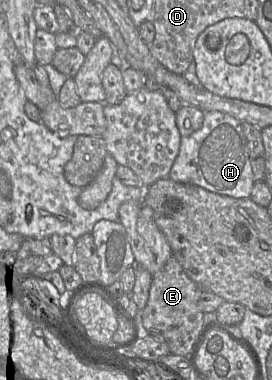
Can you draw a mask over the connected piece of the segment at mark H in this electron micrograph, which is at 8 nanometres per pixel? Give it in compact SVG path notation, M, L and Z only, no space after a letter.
M220 111L205 112L202 127L181 138L179 153L168 177L221 195L250 197L255 181L242 122Z

